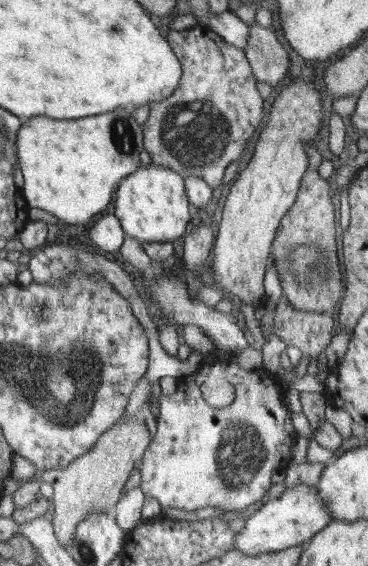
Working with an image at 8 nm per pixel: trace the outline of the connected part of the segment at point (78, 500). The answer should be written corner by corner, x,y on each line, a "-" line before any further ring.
140,414
130,417
125,421
121,418
116,424
113,424
100,438
94,443
94,446
86,453
75,458
69,466
56,468
55,470
41,470
39,481
49,482
54,489
52,502
54,503
54,517
51,520
53,531
58,542
66,549
72,544
75,537
75,530
78,523
87,517
87,514
93,512
113,511
114,506
124,495
126,481
130,478
131,472
142,462
145,448
151,442
150,433
146,428
146,423

